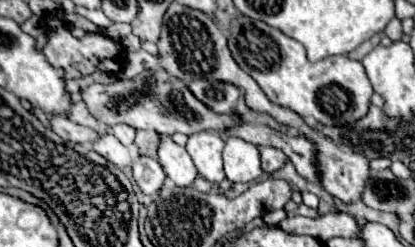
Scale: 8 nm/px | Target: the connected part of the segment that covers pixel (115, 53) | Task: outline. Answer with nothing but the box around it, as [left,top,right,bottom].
[42,19,122,79]

